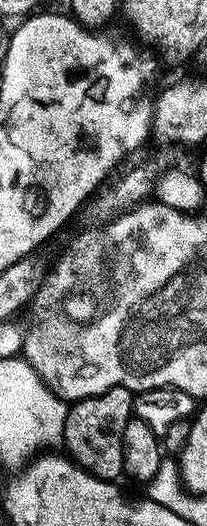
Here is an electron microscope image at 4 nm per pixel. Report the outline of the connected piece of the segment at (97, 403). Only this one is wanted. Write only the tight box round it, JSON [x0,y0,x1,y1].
[63,388,133,482]

